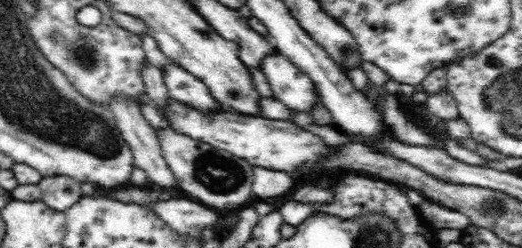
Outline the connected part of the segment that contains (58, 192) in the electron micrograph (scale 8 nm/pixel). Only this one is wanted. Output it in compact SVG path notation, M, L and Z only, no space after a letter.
M43 177L40 181L41 200L56 211L72 207L82 196L82 187L72 177Z

